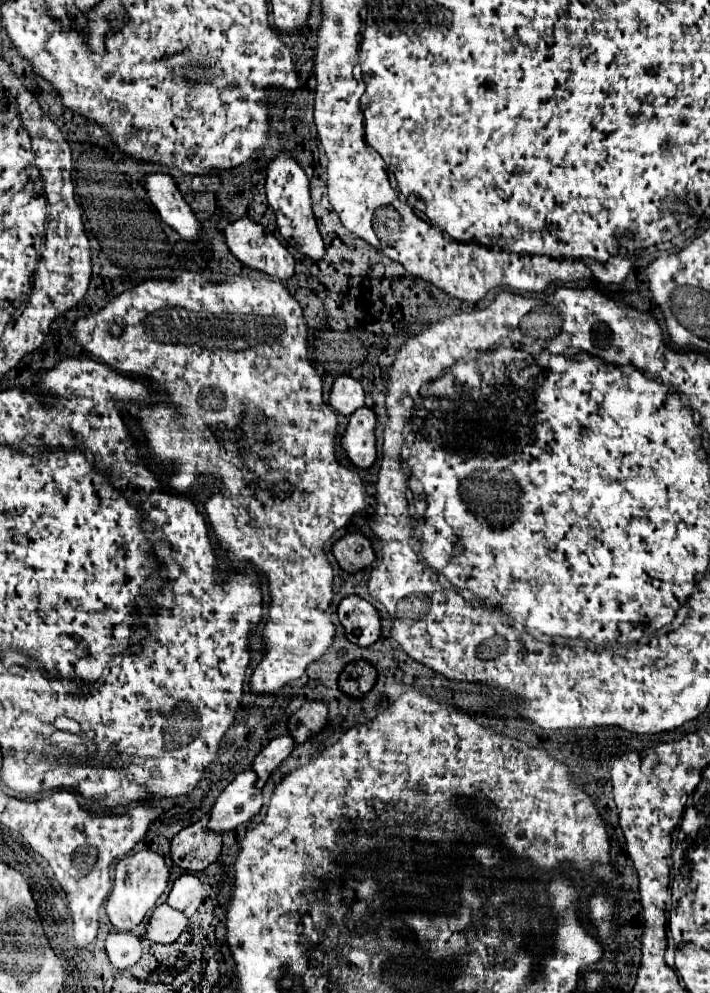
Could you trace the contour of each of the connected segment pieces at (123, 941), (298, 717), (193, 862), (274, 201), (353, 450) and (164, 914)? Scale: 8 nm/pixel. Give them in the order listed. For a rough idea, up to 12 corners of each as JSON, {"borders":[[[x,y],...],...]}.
{"borders":[[[115,931],[105,941],[117,969],[141,959],[141,939],[131,931]],[[307,701],[289,719],[297,743],[313,737],[327,723],[325,701]],[[209,815],[179,831],[171,859],[203,871],[221,851]],[[289,151],[267,165],[265,191],[283,239],[325,255],[309,179]],[[361,407],[349,417],[341,445],[357,467],[377,459],[377,415]],[[163,903],[155,907],[147,935],[155,943],[173,943],[189,919]]]}

